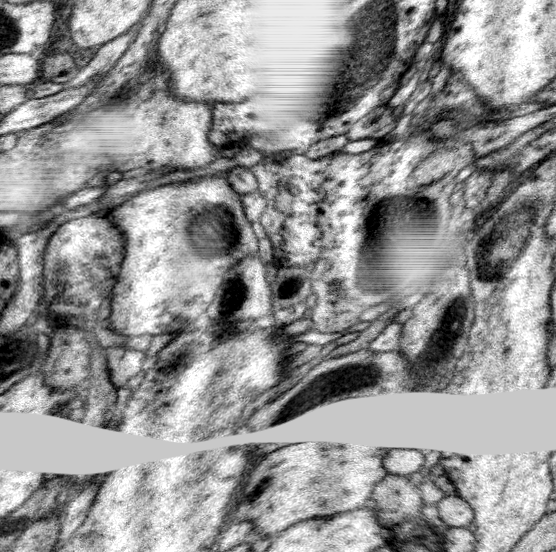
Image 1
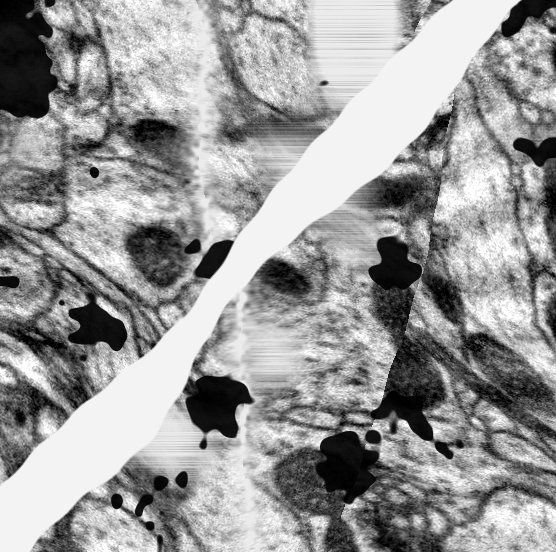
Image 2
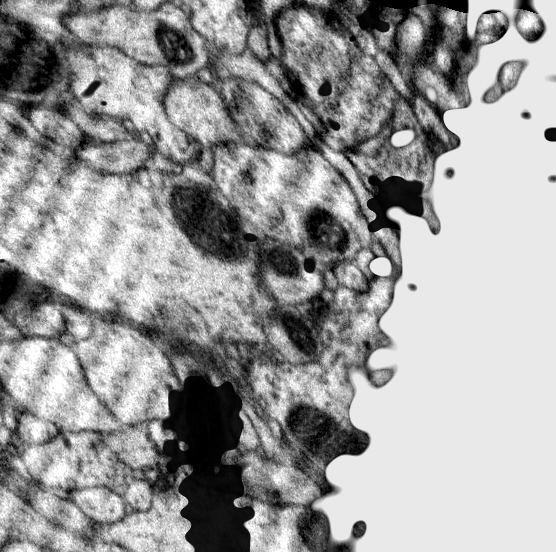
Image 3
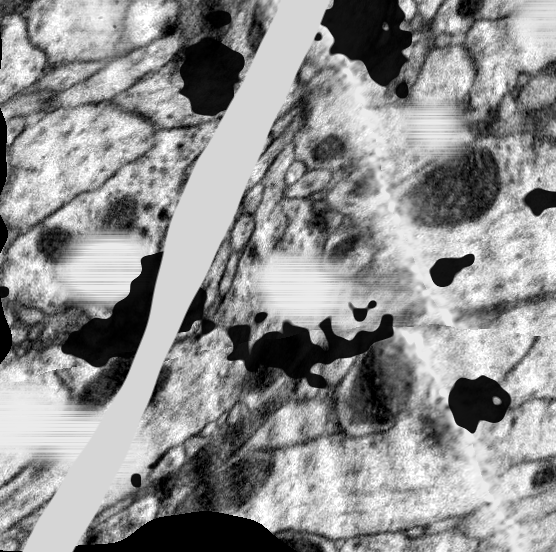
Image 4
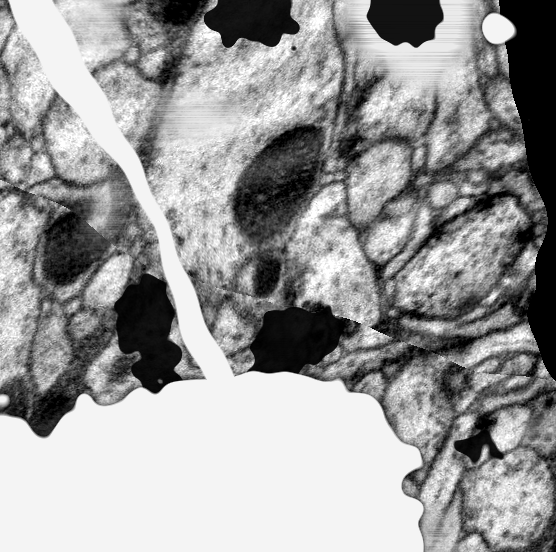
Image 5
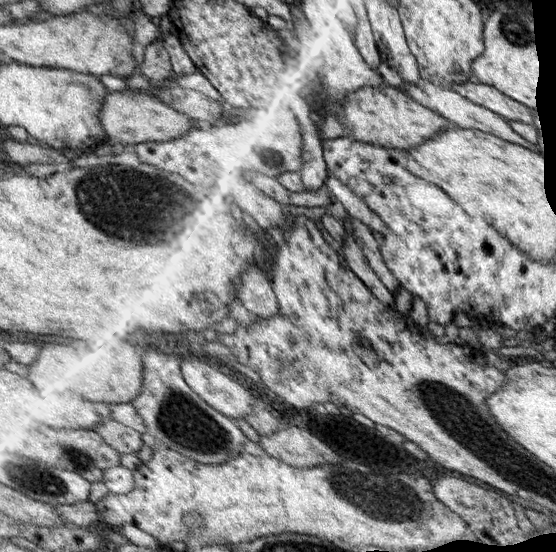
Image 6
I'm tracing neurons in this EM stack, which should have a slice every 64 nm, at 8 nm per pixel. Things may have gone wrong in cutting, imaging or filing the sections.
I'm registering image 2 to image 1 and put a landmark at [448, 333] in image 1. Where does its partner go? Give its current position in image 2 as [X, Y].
[432, 277]

